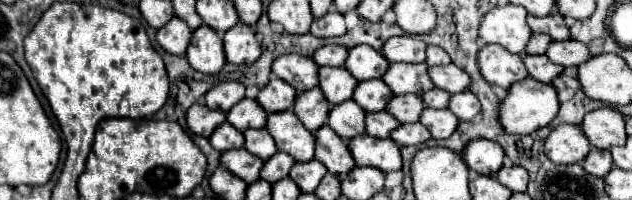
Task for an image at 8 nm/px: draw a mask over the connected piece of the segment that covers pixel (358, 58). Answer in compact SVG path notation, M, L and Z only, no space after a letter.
M367 46L351 48L347 54L347 60L345 60L345 68L359 82L369 80L369 78L381 78L383 72L387 70L387 66L389 66L389 62L385 60L385 56Z

